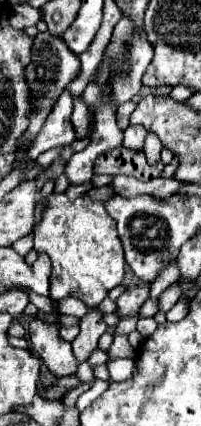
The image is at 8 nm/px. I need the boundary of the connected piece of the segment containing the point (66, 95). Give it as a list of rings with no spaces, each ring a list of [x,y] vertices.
[[[64,90],[54,110],[50,112],[44,128],[40,130],[32,148],[28,150],[30,158],[38,158],[38,154],[42,154],[44,150],[50,150],[54,146],[68,146],[76,140],[76,130],[70,122],[72,106],[74,106],[74,96],[68,90]]]

